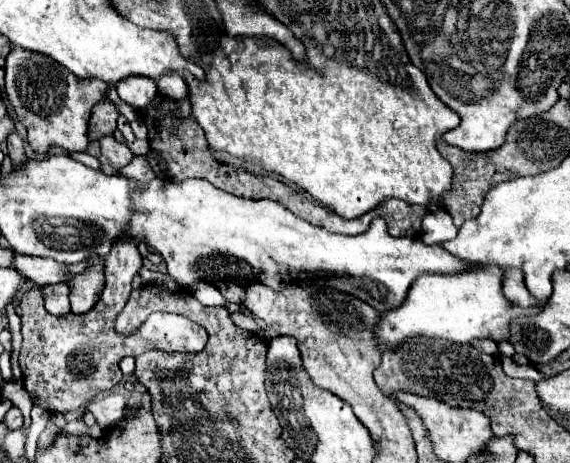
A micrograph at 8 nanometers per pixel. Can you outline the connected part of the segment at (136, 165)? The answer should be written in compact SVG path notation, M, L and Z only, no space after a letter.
M141 155L134 156L129 165L126 165L121 169L121 173L129 178L141 181L143 186L147 186L148 183L156 177L156 174L149 165L146 157Z

